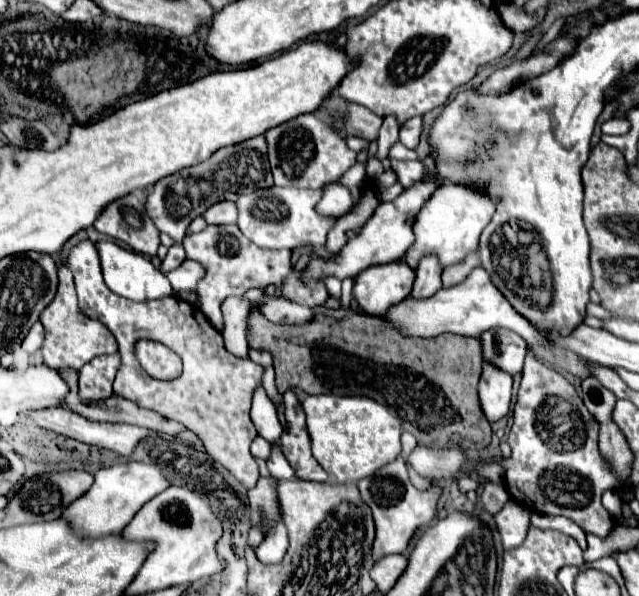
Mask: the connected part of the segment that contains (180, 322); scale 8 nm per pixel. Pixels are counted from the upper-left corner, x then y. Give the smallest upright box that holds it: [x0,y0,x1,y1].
[69,241,263,491]

